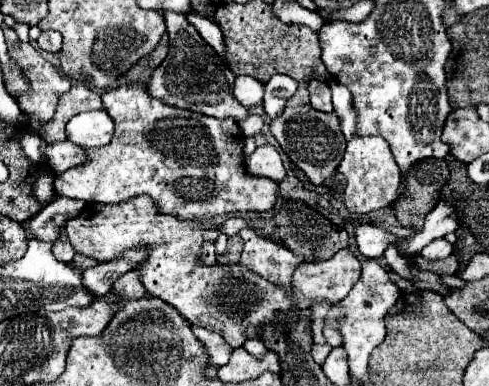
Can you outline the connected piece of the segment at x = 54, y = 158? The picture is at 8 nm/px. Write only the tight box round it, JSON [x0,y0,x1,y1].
[47,141,85,173]

